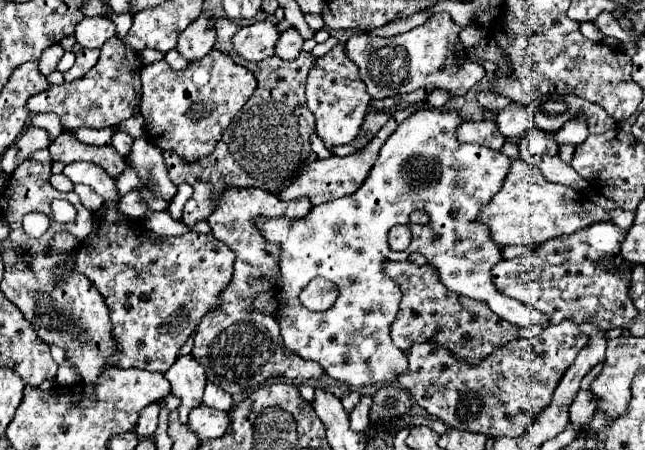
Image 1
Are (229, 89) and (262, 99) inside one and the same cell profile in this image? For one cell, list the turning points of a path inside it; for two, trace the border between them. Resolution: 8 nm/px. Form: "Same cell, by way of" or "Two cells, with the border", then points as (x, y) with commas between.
Two cells, with the border (233, 119), (235, 114), (249, 101), (249, 98), (255, 93), (258, 86), (255, 75), (248, 68), (239, 64)

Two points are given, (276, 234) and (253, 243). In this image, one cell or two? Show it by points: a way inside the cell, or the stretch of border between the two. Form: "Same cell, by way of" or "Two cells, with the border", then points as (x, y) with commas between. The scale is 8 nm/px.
Two cells, with the border (278, 263), (279, 247), (268, 243), (260, 235), (259, 230), (255, 226), (254, 219), (260, 215), (271, 218), (284, 216), (288, 219), (299, 219)

